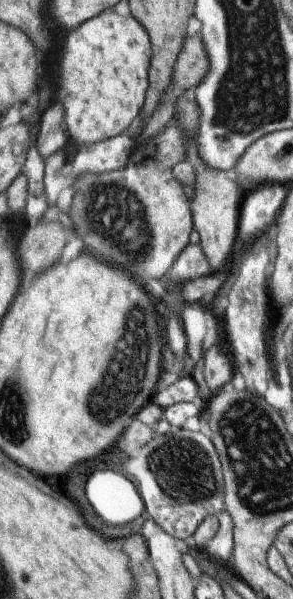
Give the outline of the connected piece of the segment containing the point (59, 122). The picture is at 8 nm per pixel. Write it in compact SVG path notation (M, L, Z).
M59 99L51 103L51 109L47 109L39 123L39 137L35 149L43 159L49 159L55 151L64 149L65 143L71 138L67 132L64 117L65 109Z

